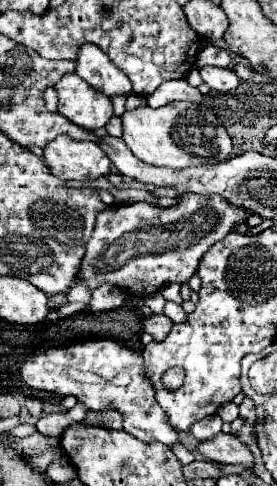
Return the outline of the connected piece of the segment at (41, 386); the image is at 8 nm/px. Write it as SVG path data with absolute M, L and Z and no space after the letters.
M116 337L112 339L82 339L68 347L48 347L30 351L20 365L20 377L26 387L60 397L76 397L88 411L108 411L110 407L122 413L124 431L146 443L160 441L164 445L178 443L178 433L168 423L164 409L156 403L152 381L146 377L144 359Z

